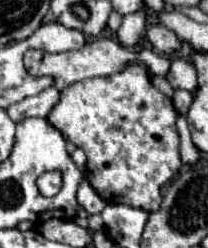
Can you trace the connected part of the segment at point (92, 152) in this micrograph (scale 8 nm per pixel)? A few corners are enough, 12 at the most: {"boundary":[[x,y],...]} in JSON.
{"boundary":[[131,61],[47,119],[101,199],[159,209],[179,173],[173,101]]}

